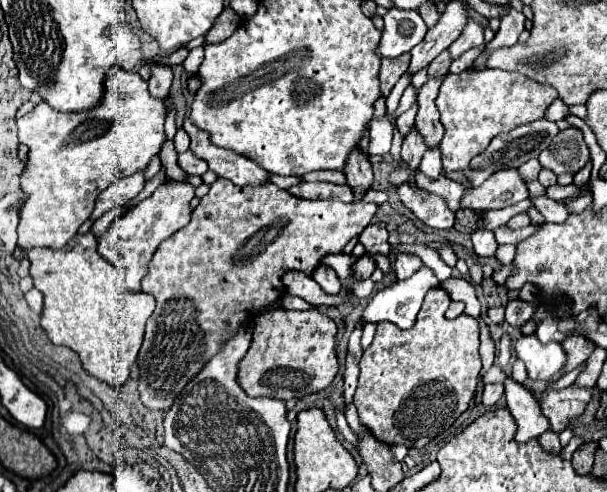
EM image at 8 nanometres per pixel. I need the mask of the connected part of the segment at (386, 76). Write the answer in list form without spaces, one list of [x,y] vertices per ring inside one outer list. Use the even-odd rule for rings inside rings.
[[[405,53],[403,57],[381,61],[381,75],[379,75],[379,79],[381,79],[381,95],[383,97],[387,97],[387,93],[393,89],[393,85],[399,81],[399,77],[407,71],[407,61],[409,59],[411,59],[411,55]]]

